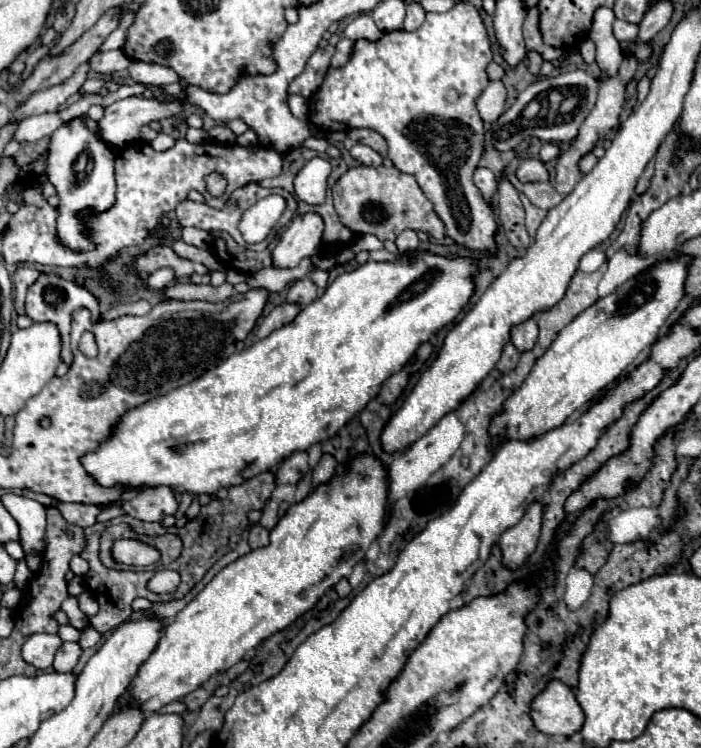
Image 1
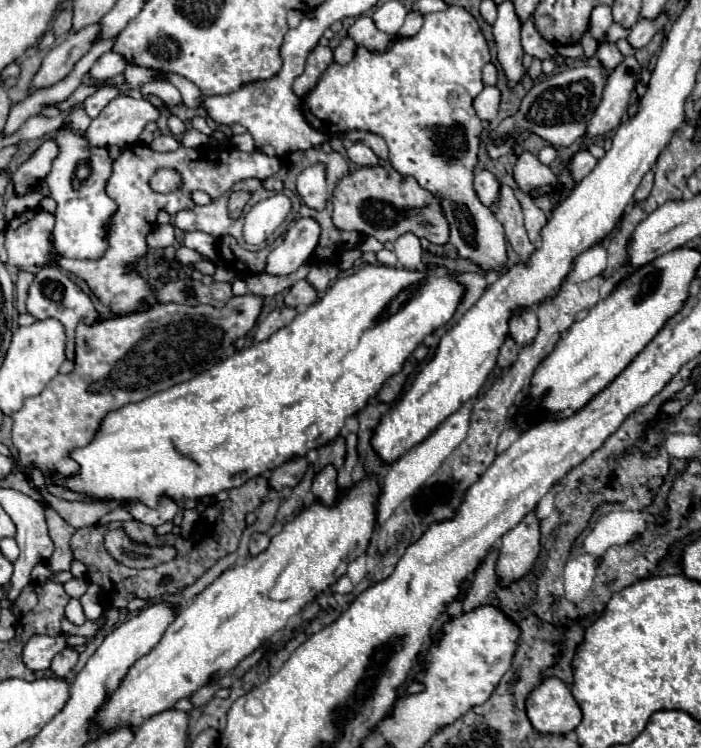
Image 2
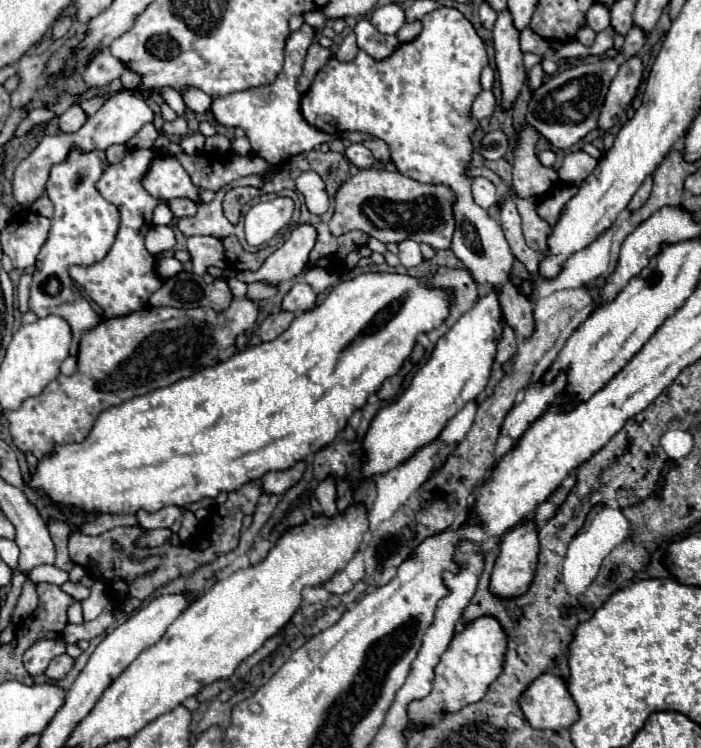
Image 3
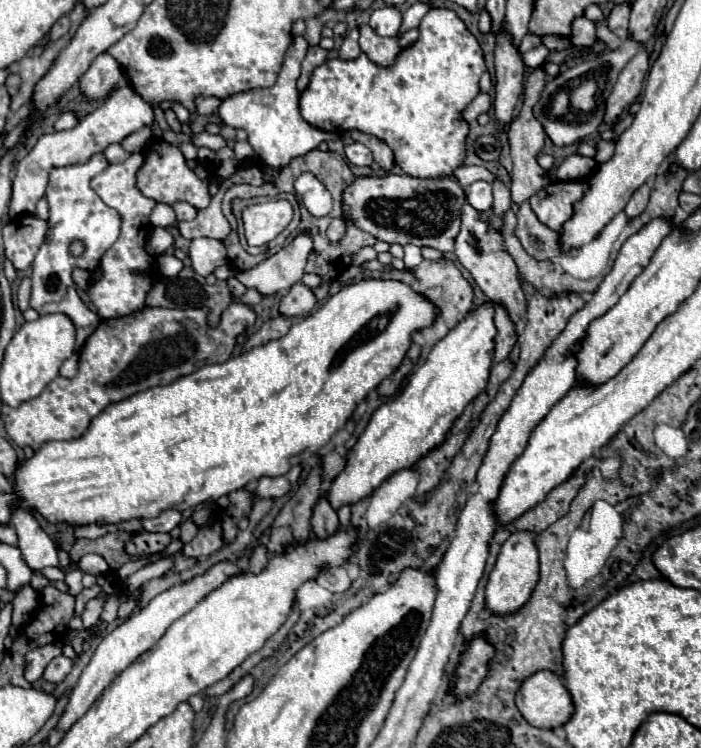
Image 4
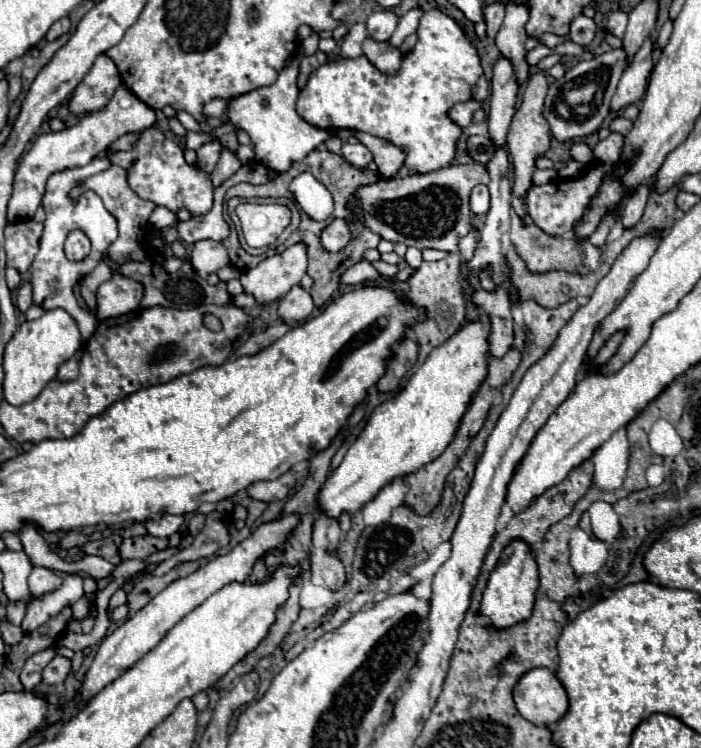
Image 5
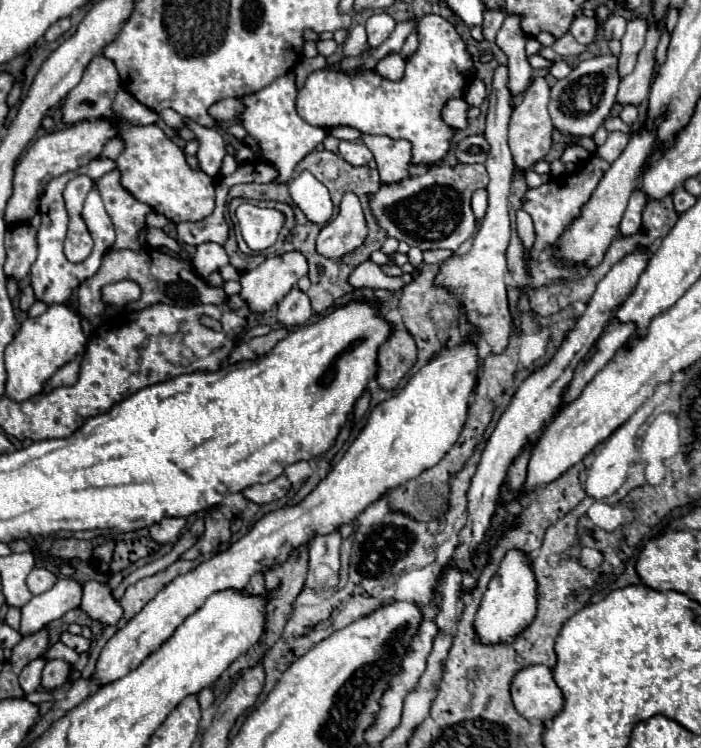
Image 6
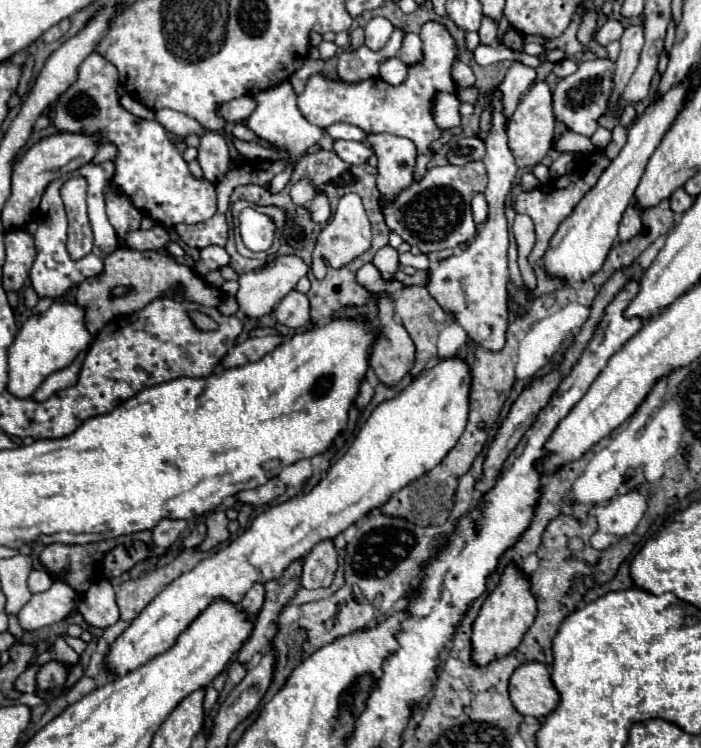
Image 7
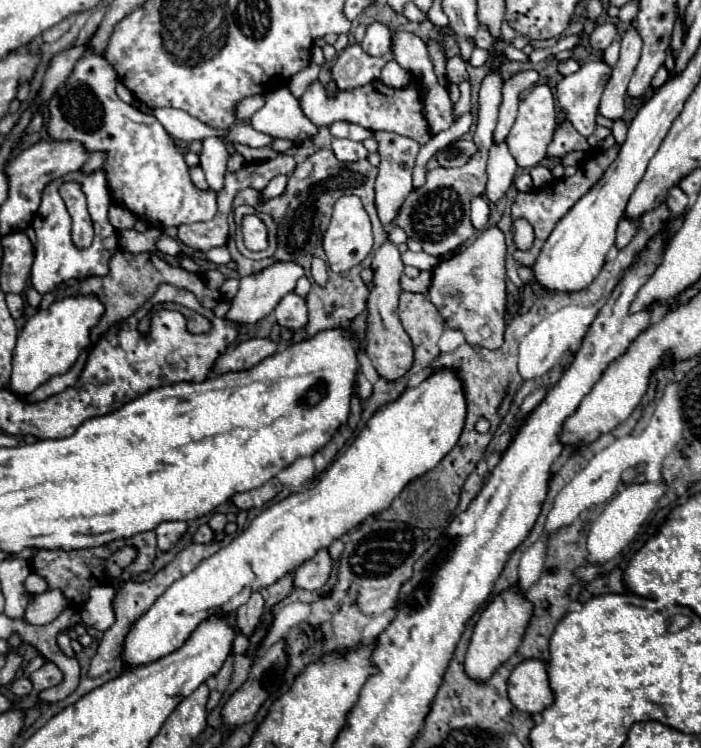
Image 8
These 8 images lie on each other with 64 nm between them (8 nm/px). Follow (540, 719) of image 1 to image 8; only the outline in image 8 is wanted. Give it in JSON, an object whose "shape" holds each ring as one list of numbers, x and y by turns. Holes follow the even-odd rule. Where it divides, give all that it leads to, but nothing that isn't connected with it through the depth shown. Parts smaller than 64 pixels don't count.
{"shape":[[542,660,520,662,508,678,510,702,528,714,540,714,552,704,552,690,548,684,546,664]]}

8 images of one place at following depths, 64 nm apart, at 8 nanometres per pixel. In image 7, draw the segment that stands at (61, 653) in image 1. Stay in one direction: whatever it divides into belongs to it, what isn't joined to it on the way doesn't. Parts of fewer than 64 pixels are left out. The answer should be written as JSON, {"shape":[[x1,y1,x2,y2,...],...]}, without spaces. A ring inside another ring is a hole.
{"shape":[[46,662,44,666,40,666,38,674,36,674,36,692,46,692,50,688,58,688,66,682,66,666,62,662]]}

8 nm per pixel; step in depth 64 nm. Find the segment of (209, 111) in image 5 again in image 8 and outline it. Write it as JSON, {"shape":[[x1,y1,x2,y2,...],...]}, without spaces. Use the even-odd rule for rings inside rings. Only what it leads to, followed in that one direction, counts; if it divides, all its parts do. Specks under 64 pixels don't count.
{"shape":[[260,94,260,96,250,96,250,98,244,98,242,102,238,102,238,106,236,106,236,116,238,116,238,120,250,120,252,118,252,114,256,112,256,110,260,110,262,106,264,106,264,96]]}

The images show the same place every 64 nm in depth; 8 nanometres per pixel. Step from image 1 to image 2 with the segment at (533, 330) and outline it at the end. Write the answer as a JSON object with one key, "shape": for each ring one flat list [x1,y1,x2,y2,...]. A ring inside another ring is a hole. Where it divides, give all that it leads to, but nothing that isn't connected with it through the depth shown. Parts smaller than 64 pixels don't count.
{"shape":[[524,308,518,310,510,316,510,336,520,344,526,346,530,344,536,334,538,334,538,318,536,318,536,310,534,308]]}

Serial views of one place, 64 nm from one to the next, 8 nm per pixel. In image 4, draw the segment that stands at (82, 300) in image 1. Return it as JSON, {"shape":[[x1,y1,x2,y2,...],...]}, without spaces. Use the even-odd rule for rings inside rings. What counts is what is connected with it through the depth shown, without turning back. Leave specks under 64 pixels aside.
{"shape":[[94,154,86,164,76,164,76,166,64,166,64,168,54,168,50,172,48,188,46,188,46,200,50,208,48,216,48,232,44,238,44,244,40,246,34,264,32,264,32,298,30,306,38,310,40,314,50,314,50,312,62,312,66,314,74,326,76,326,76,352,82,350,86,338,96,330,100,324,98,314,88,310,84,302,76,294,76,284,72,280,72,272,76,268,82,270,94,270,100,264,100,258,104,252,116,242,120,234,120,214,106,206,100,196,90,188,90,180,100,174,108,166,104,154],[72,240,84,240,86,252,80,258,74,258,68,254,68,246],[66,296,70,296,70,306,60,308,58,302,62,302]]}

